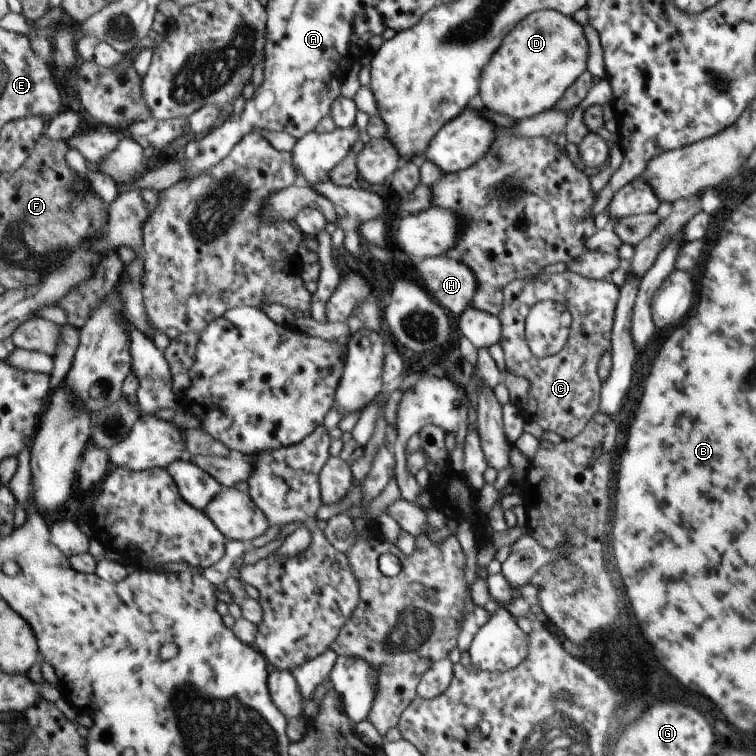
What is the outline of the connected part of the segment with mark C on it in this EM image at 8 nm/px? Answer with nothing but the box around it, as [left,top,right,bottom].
[498,271,618,440]

